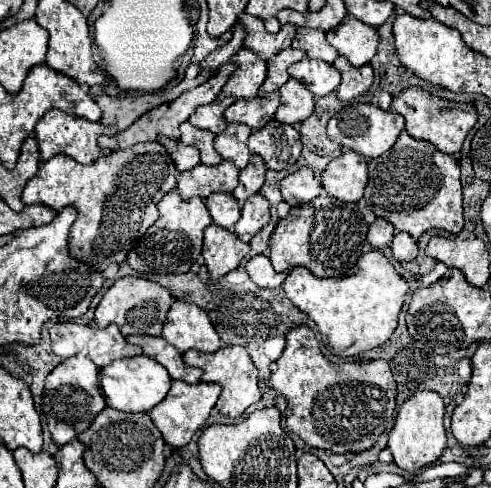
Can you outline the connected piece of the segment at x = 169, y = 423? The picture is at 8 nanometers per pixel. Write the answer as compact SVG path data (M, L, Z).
M172 381L172 387L168 391L168 395L150 411L150 417L154 421L154 425L160 429L164 441L172 447L182 447L186 445L192 435L206 423L206 419L210 417L212 407L216 405L220 395L220 387L218 383L186 383L186 381Z

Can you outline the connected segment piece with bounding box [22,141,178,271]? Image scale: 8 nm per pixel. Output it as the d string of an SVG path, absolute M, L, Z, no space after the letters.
M152 141L152 143L138 143L128 149L112 151L106 157L96 159L90 165L82 165L68 155L54 155L48 161L40 163L38 173L26 183L22 191L22 201L26 205L32 203L44 203L56 211L60 211L64 205L74 205L78 209L78 219L74 221L70 229L70 251L78 259L86 259L90 265L98 269L106 269L110 263L122 263L128 255L128 251L134 247L136 239L144 235L144 231L158 219L158 203L166 193L176 189L176 165L166 151L164 145Z

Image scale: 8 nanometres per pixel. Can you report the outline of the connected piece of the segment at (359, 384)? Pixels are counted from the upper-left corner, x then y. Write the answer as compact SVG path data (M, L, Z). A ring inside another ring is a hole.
M298 325L290 329L290 333L286 335L286 347L276 365L278 365L276 371L272 371L270 375L270 387L286 397L288 401L286 427L288 431L296 433L306 445L332 453L346 453L346 451L360 453L370 449L378 441L378 437L386 431L386 427L392 423L398 389L390 365L384 359L374 359L368 363L360 361L340 363L340 365L330 363L322 355L314 331L308 325Z

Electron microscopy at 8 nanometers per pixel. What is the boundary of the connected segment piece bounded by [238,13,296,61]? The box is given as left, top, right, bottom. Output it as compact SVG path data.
M242 13L238 17L246 31L248 31L248 37L244 39L244 47L250 47L254 49L262 59L270 59L272 55L276 55L278 51L286 49L292 45L294 41L294 35L296 35L296 27L292 23L286 23L282 25L282 29L278 33L268 33L264 29L264 19L258 19L256 15L248 15L248 13Z

